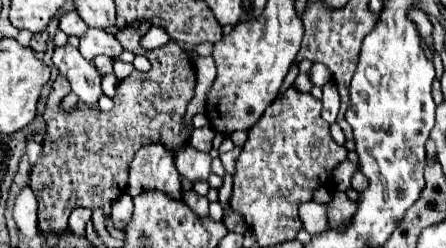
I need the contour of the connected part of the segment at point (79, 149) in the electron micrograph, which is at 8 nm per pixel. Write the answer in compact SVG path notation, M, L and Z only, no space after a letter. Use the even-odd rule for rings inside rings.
M124 28L114 36L124 50L146 56L152 62L152 70L148 74L134 70L126 76L116 88L116 96L112 98L114 108L110 112L96 108L62 110L60 104L71 87L61 74L55 79L44 108L44 152L30 172L32 190L38 198L38 224L44 232L64 232L68 228L70 212L78 206L102 208L108 216L112 202L126 190L128 166L136 150L148 142L164 142L166 146L172 146L172 150L178 150L192 132L192 126L182 124L182 116L196 86L196 68L186 50L176 42L146 50L138 42L138 28Z

